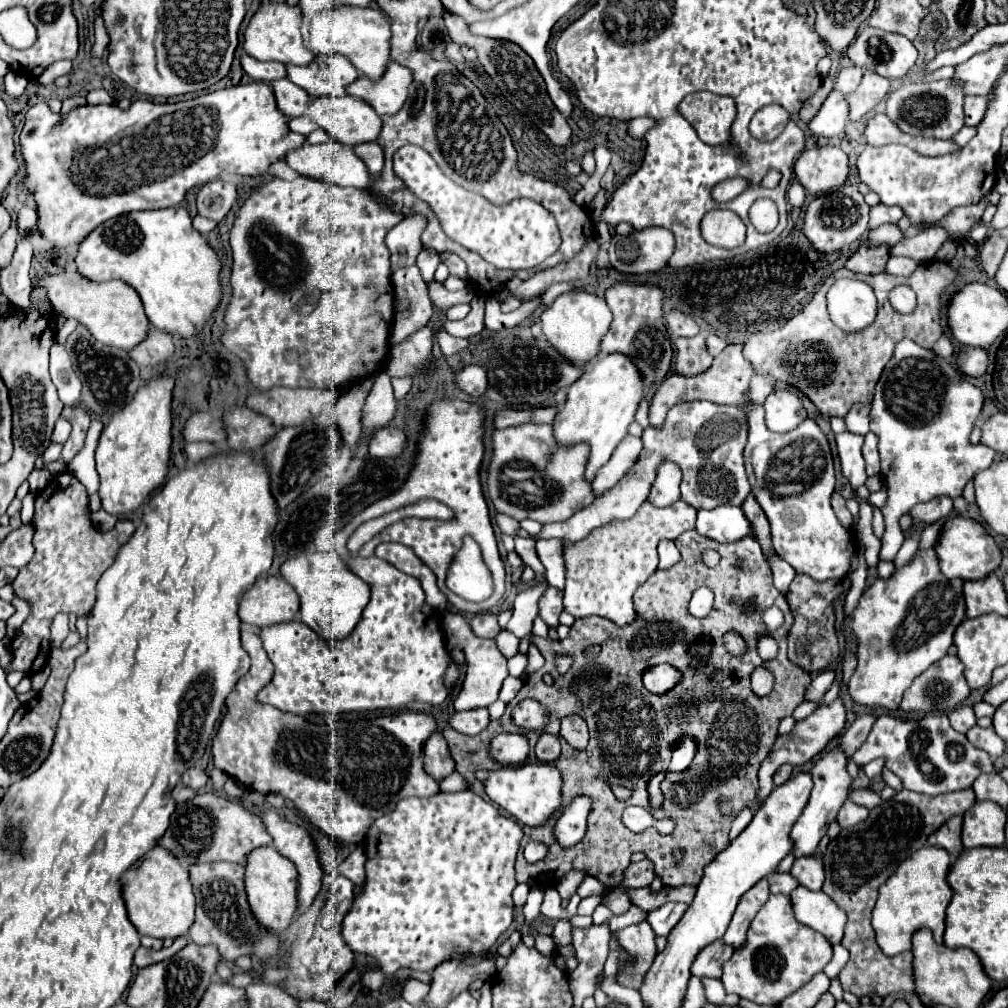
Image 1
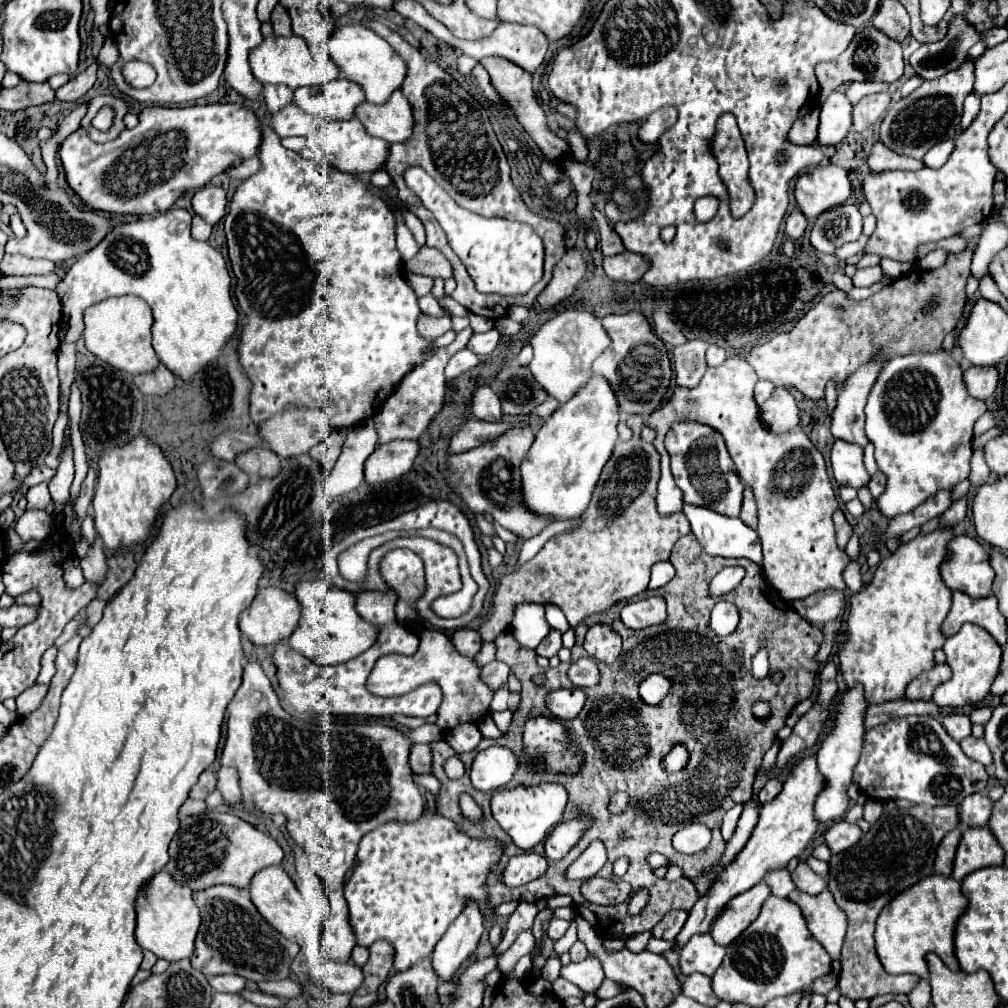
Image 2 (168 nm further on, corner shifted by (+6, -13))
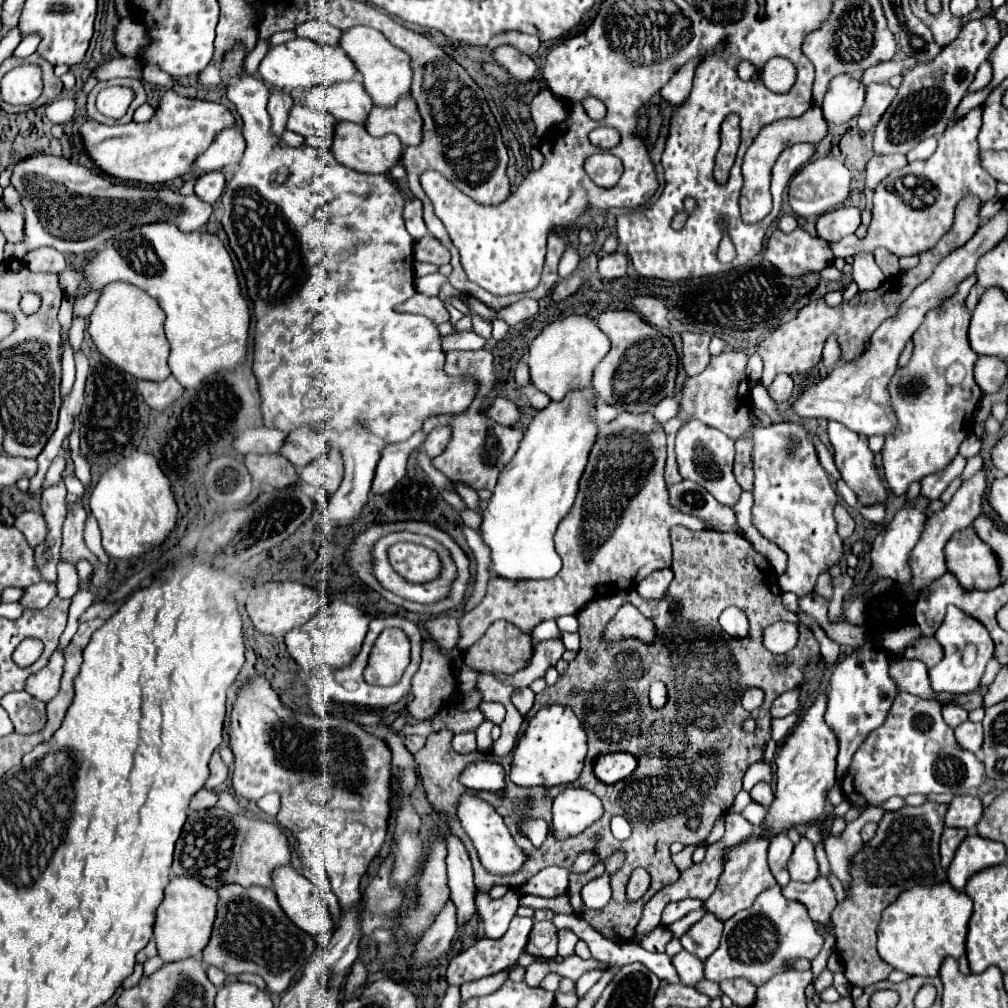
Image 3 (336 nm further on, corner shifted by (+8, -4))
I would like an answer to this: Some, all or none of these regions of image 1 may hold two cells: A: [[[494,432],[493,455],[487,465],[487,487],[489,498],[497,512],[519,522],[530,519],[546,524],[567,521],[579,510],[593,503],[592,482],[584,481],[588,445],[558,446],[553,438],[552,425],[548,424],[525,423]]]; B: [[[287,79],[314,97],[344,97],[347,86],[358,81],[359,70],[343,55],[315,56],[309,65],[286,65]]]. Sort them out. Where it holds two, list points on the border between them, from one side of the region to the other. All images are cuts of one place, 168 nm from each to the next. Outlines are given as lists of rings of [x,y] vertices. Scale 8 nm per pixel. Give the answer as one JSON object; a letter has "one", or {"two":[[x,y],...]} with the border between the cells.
{"A":"one","B":"one"}

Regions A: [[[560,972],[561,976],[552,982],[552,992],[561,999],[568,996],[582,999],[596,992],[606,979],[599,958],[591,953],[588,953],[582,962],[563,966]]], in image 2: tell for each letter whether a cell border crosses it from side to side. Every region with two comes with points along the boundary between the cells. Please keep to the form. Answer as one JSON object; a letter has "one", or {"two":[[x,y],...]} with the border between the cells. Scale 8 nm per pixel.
{"A":{"two":[[560,976],[565,977],[588,993]]}}

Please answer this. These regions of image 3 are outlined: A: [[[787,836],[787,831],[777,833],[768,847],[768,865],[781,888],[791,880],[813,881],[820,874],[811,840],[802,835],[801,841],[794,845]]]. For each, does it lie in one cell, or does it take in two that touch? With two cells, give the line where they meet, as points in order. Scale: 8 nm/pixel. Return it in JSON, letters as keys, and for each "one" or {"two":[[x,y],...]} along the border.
{"A":{"two":[[795,845],[787,862],[787,870],[791,879]]}}

